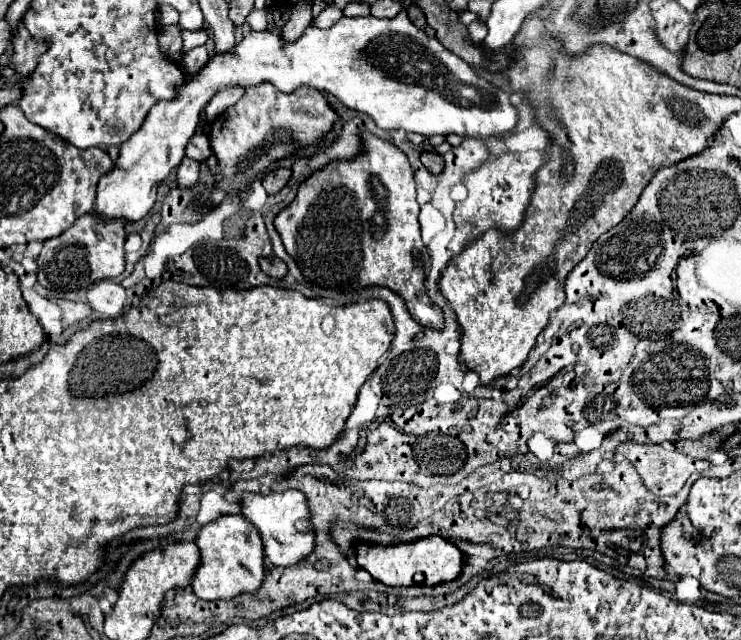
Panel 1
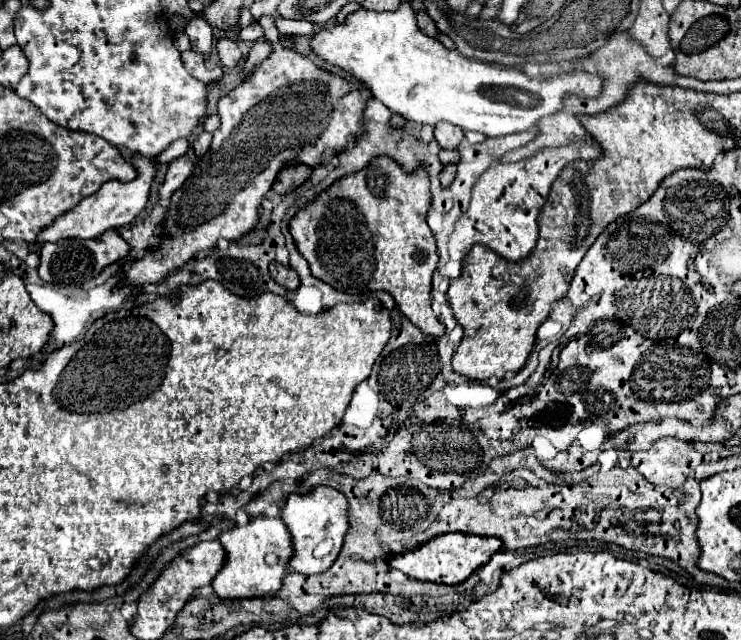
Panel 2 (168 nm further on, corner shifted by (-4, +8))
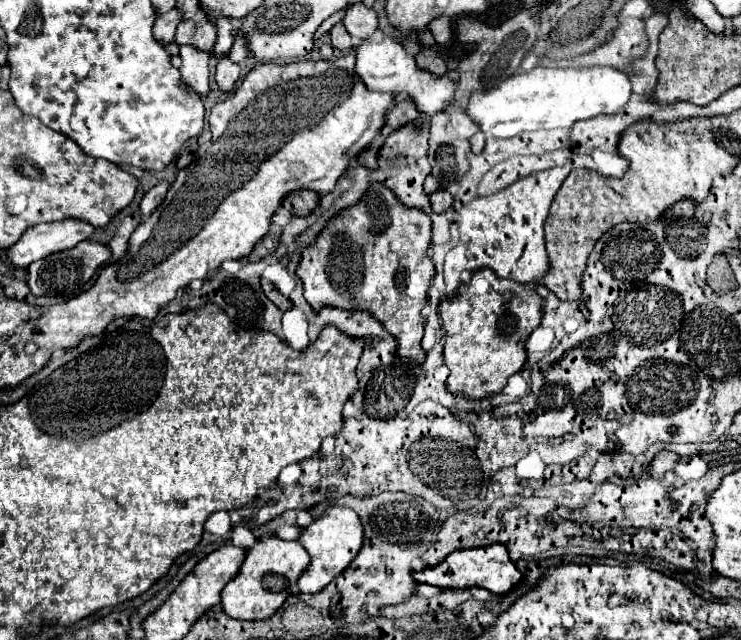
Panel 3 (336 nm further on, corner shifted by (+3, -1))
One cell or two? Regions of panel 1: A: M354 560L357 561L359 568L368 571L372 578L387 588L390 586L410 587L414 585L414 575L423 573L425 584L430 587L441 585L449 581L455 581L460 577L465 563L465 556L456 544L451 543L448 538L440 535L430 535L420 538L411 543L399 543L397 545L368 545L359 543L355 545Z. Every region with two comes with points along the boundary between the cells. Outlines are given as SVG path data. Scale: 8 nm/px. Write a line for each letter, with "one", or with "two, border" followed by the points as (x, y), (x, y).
A: one

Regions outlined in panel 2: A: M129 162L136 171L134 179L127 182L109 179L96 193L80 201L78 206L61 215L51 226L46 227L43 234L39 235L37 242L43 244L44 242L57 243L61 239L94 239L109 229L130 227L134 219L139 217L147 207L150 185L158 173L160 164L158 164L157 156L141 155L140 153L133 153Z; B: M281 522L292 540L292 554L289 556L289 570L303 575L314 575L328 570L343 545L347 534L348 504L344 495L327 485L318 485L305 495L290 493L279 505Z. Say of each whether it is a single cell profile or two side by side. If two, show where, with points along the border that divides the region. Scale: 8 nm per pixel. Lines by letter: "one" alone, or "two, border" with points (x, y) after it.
A: one
B: one

